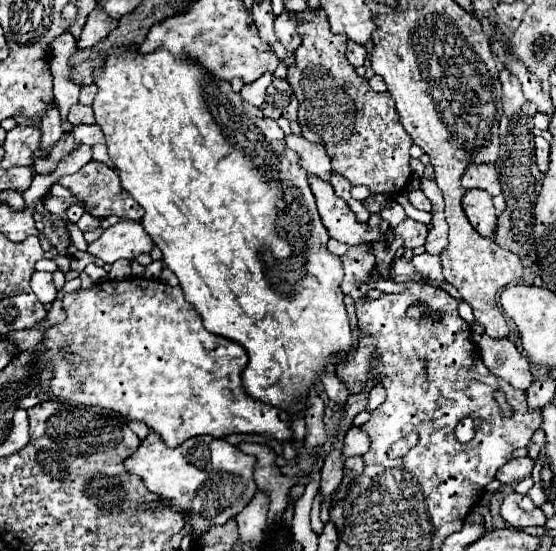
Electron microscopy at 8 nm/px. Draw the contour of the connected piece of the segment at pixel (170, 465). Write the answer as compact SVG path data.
M151 432L139 450L127 458L125 466L131 474L143 478L151 492L169 500L171 506L183 508L193 532L207 530L211 524L225 524L247 506L257 490L253 480L255 456L243 454L227 440L211 436L195 436L175 448L169 448L159 434Z

